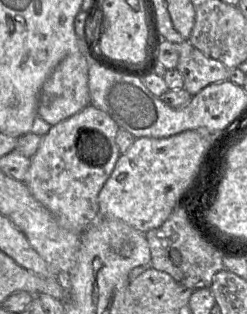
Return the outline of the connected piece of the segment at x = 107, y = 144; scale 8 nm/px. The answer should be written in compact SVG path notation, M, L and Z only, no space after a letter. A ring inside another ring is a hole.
M90 104L75 115L52 126L50 131L42 136L37 152L31 158L24 183L34 198L46 207L65 229L83 233L100 217L98 194L120 156L116 144L119 129L118 124L107 113Z

